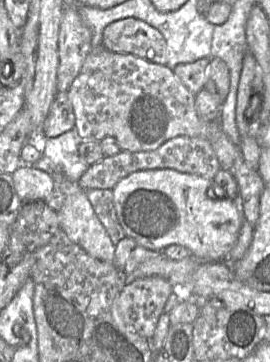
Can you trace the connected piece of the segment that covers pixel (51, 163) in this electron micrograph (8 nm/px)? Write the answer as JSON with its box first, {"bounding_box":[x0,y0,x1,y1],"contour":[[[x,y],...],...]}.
{"bounding_box":[19,129,90,182],"contour":[[[75,129],[54,138],[46,138],[45,149],[34,163],[19,160],[20,167],[33,167],[52,175],[61,171],[70,181],[78,182],[90,166],[78,155],[78,145],[85,141]]]}

